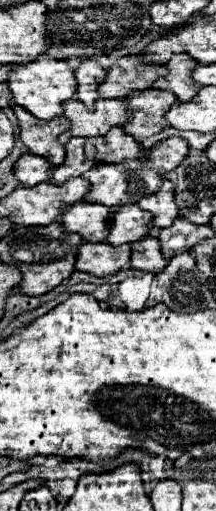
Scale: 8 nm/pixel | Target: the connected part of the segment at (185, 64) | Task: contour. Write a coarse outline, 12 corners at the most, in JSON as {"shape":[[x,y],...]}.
{"shape":[[175,55],[167,63],[171,75],[159,89],[173,91],[179,101],[191,101],[199,85],[191,73],[199,63],[189,55]]}

